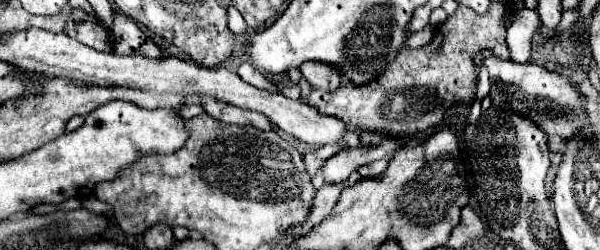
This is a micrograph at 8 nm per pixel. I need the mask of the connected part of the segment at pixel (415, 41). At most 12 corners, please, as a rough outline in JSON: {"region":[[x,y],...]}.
{"region":[[432,27],[412,33],[406,47],[422,47],[432,37]]}

